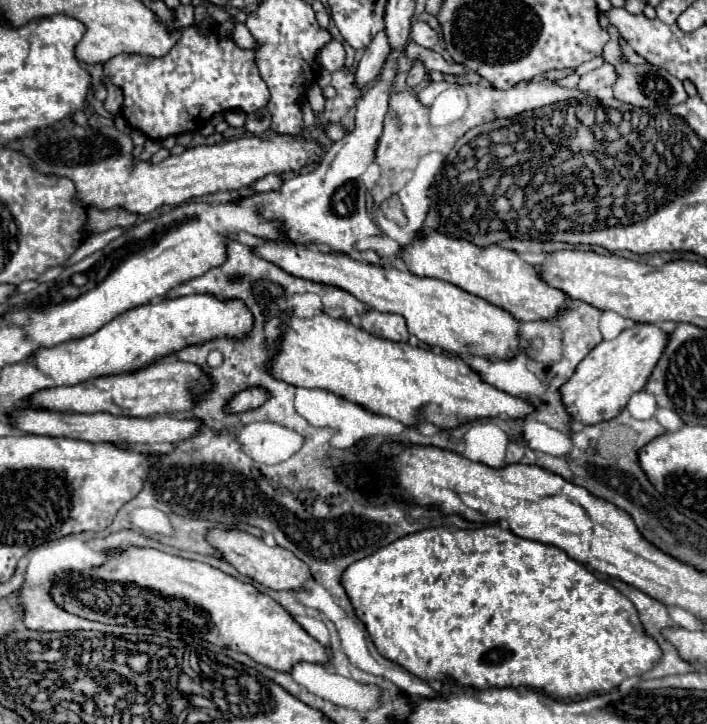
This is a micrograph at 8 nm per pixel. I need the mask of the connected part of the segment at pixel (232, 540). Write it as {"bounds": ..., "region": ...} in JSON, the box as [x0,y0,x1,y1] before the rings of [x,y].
{"bounds":[208,529,312,591],"region":[[[214,529],[208,533],[208,541],[218,549],[224,561],[234,565],[242,575],[252,577],[256,583],[274,589],[274,591],[304,591],[306,583],[312,579],[312,573],[308,571],[308,565],[292,555],[288,549],[282,547],[268,547],[262,539],[256,539],[244,531],[230,529],[230,531],[220,531]]]}

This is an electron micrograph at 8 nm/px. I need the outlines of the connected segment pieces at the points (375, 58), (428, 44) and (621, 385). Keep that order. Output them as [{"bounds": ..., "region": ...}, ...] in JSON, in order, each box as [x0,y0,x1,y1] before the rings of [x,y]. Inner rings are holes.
[{"bounds":[354,31,390,89],"region":[[[380,31],[380,33],[374,37],[372,45],[364,51],[364,57],[360,59],[360,63],[358,63],[358,67],[356,67],[354,85],[356,85],[358,89],[364,89],[370,81],[374,81],[374,79],[380,75],[388,51],[390,51],[390,47],[388,47],[386,33]]]},{"bounds":[412,21,438,49],"region":[[[414,21],[412,23],[412,41],[426,47],[426,49],[432,49],[436,43],[438,43],[438,35],[424,23],[424,21]]]},{"bounds":[560,323,670,425],"region":[[[636,323],[634,327],[624,329],[616,339],[596,345],[578,365],[572,379],[560,389],[562,401],[574,421],[592,425],[616,417],[616,413],[626,407],[628,399],[646,387],[648,375],[652,375],[660,355],[664,353],[664,347],[668,345],[668,335],[670,333],[658,325]]]}]

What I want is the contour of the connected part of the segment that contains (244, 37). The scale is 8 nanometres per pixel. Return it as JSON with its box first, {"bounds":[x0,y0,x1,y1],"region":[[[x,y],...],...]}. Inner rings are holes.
{"bounds":[232,23,256,49],"region":[[[238,23],[238,25],[236,25],[232,39],[234,39],[234,43],[236,43],[240,49],[252,49],[252,47],[256,47],[256,43],[254,43],[254,39],[252,39],[252,35],[250,35],[250,31],[246,29],[244,23]]]}

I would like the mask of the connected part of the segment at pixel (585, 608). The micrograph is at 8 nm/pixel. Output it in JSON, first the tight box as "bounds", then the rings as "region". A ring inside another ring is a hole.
{"bounds":[342,525,660,699],"region":[[[482,525],[477,529],[448,529],[448,527],[436,527],[436,529],[424,529],[412,535],[406,535],[376,553],[352,563],[344,575],[342,575],[342,585],[356,609],[356,615],[362,619],[366,625],[376,649],[388,657],[390,661],[396,661],[402,665],[406,671],[420,679],[436,679],[436,681],[446,681],[452,679],[462,687],[470,689],[490,689],[490,687],[532,687],[532,689],[544,689],[546,693],[552,693],[560,699],[576,699],[576,697],[588,697],[592,693],[600,691],[610,691],[618,687],[624,679],[634,677],[634,673],[646,673],[656,661],[660,661],[660,645],[650,637],[644,635],[644,625],[640,623],[636,609],[632,607],[632,601],[624,597],[616,587],[606,583],[604,593],[602,593],[602,605],[598,615],[598,579],[594,573],[590,573],[586,567],[582,567],[578,561],[570,559],[564,551],[560,551],[554,545],[544,545],[538,541],[522,539],[514,535],[510,529],[502,529],[500,525]],[[600,623],[612,623],[612,639],[608,633],[602,631]]]}

